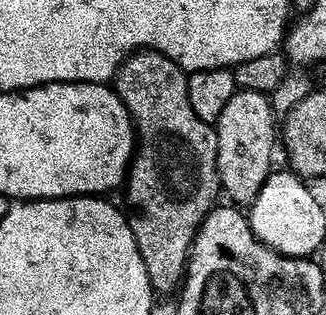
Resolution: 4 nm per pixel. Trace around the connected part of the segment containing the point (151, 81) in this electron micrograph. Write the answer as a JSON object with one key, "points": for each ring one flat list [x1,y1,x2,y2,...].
{"points":[[148,50,130,56,126,64,119,69,116,76,116,90,118,96,122,98,124,105,128,109,130,118,134,120,134,129,136,132,136,154,128,176,130,207,134,210,134,215,132,214,134,236,138,242,140,257,144,257,144,265,148,269,154,290,162,297,173,296,170,294,172,294,174,290,175,294,175,292,183,286,184,280,188,274,190,253,194,250,194,239,198,236,198,230,201,229,206,216,214,210,216,204,219,202,218,195,220,196,220,180,218,177,218,132,211,124,200,121,200,117,196,117,196,109,192,109,192,101,188,99,189,84,190,81,187,72,183,71,181,67,178,67,172,59,164,55,159,55,155,51]]}

